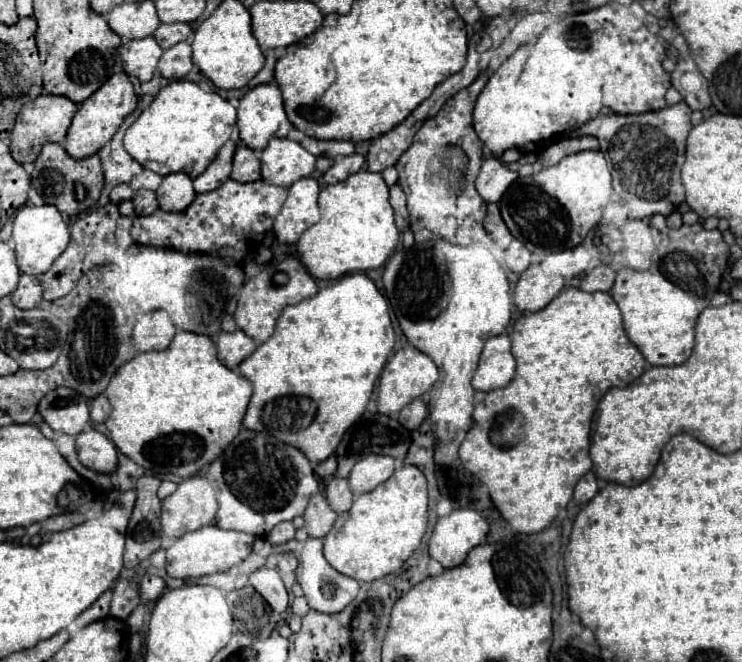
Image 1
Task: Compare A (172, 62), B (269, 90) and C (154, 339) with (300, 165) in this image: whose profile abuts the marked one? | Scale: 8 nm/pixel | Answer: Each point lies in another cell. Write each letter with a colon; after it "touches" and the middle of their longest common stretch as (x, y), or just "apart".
A: apart
B: touches (266, 145)
C: apart

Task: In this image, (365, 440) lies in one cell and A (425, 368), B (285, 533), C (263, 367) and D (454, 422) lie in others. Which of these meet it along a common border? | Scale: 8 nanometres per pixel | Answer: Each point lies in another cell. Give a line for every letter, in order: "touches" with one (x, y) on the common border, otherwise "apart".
A: touches (385, 413)
B: apart
C: touches (346, 429)
D: apart

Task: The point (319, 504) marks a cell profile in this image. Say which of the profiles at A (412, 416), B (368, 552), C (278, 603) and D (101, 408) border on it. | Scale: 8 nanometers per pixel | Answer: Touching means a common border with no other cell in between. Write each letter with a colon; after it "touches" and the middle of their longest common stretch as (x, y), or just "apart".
A: apart
B: touches (331, 527)
C: apart
D: apart

